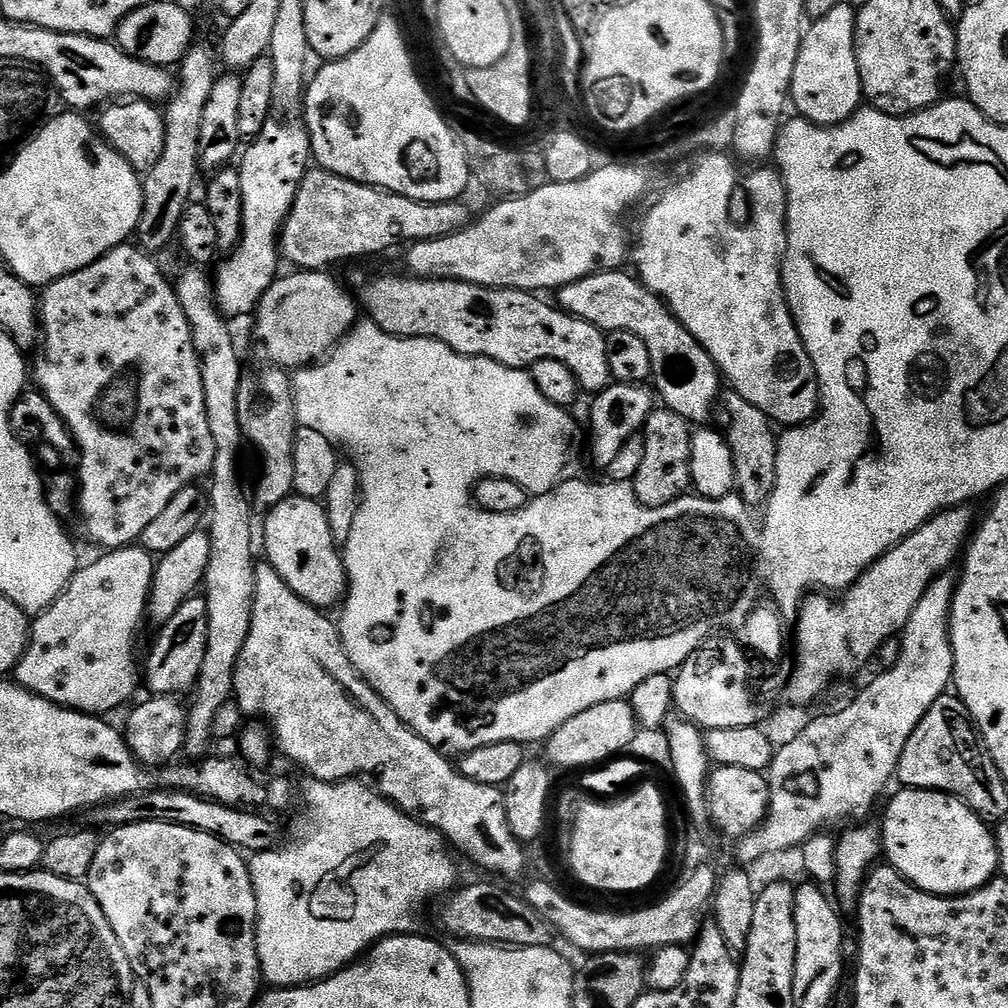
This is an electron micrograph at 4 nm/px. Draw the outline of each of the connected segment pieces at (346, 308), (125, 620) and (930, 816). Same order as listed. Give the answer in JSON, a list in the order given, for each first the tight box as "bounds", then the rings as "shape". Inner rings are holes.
[{"bounds":[254,270,358,370],"shape":[[[296,270],[293,276],[281,275],[266,290],[254,313],[256,340],[264,347],[269,365],[285,370],[299,370],[323,361],[328,353],[356,327],[358,300],[347,287],[343,288],[328,270]]]},{"bounds":[14,546,157,718],"shape":[[[139,546],[108,550],[101,556],[104,556],[101,560],[96,560],[93,564],[86,565],[85,568],[83,565],[83,567],[77,571],[76,575],[73,576],[72,581],[68,583],[63,594],[60,595],[46,611],[39,613],[39,615],[31,621],[28,649],[24,651],[24,656],[14,669],[14,680],[20,687],[25,688],[27,692],[32,692],[36,696],[46,698],[55,704],[61,704],[64,708],[74,708],[77,712],[88,712],[91,716],[104,718],[109,715],[107,712],[112,712],[115,708],[122,707],[123,704],[135,694],[136,687],[138,687],[139,684],[141,687],[142,668],[139,663],[136,665],[136,635],[140,632],[140,623],[145,623],[146,620],[148,596],[152,593],[152,579],[156,573],[157,561],[154,559],[153,553],[145,552],[144,549]]]},{"bounds":[882,788,1000,896],"shape":[[[905,788],[899,789],[900,793],[888,804],[888,809],[884,812],[884,824],[882,823],[882,852],[887,863],[896,868],[904,875],[915,888],[920,888],[923,892],[929,892],[935,896],[965,896],[968,892],[977,892],[982,886],[986,886],[997,875],[1000,867],[1000,855],[996,849],[996,837],[993,829],[985,821],[980,819],[980,815],[970,806],[966,806],[956,796],[949,796],[947,792],[935,792],[929,788]]]}]

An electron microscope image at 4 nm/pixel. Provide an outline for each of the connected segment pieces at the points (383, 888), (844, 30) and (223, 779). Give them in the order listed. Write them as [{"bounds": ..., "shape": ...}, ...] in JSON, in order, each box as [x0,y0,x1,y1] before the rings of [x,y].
[{"bounds":[250,779,457,989],"shape":[[[305,779],[304,784],[304,817],[292,824],[292,841],[285,843],[270,852],[258,852],[251,857],[250,871],[252,873],[252,885],[256,891],[258,902],[258,918],[256,919],[256,949],[260,959],[260,974],[265,981],[268,980],[273,989],[299,988],[305,984],[317,980],[327,980],[329,976],[348,967],[361,954],[368,951],[378,940],[386,936],[408,934],[413,931],[412,923],[419,914],[419,904],[432,900],[435,896],[443,897],[451,893],[457,887],[456,864],[452,861],[453,853],[443,836],[435,828],[429,828],[427,824],[413,820],[411,816],[405,816],[392,801],[380,795],[375,787],[369,786],[363,779],[337,780],[331,784],[325,780]]]},{"bounds":[790,2,864,124],"shape":[[[840,2],[825,17],[813,19],[800,41],[790,100],[800,111],[797,113],[811,124],[840,124],[862,107],[864,91],[856,57],[856,13],[855,7]]]},{"bounds":[167,758,292,808],"shape":[[[204,758],[196,762],[184,762],[181,768],[172,766],[167,769],[167,787],[177,788],[181,792],[192,792],[195,796],[204,796],[207,800],[216,800],[219,804],[228,804],[231,808],[241,806],[260,806],[268,800],[272,808],[288,808],[292,804],[292,784],[288,780],[276,780],[269,786],[268,792],[251,776],[253,773],[239,759],[212,760]]]}]

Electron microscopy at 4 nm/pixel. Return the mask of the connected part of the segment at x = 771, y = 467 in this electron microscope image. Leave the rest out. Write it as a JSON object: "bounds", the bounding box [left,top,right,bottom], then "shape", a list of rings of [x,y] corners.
{"bounds":[718,390,778,506],"shape":[[[731,390],[723,393],[718,408],[721,413],[724,411],[722,431],[730,446],[730,454],[734,458],[735,491],[748,505],[763,506],[767,504],[776,485],[778,432],[775,430],[777,429],[773,421],[769,420],[766,414],[762,414],[762,410],[758,410],[758,406],[750,406],[746,398]]]}

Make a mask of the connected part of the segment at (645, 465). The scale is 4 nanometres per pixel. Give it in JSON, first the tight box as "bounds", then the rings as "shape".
{"bounds":[630,406,692,508],"shape":[[[663,406],[657,407],[644,423],[642,435],[646,455],[642,458],[642,466],[638,466],[638,474],[630,483],[636,497],[648,508],[666,506],[689,491],[692,482],[692,433],[688,421]]]}

